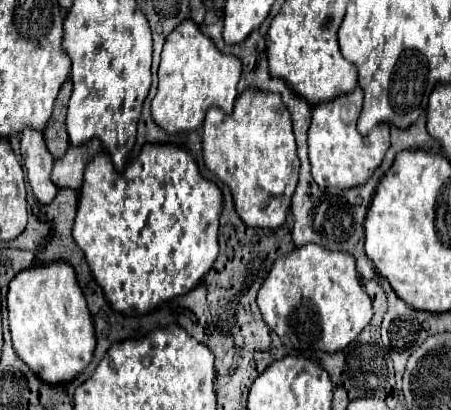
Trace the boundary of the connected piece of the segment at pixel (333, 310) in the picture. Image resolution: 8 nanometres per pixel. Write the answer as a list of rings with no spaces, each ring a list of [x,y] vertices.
[[[312,242],[272,264],[258,292],[258,308],[266,324],[278,336],[288,338],[292,346],[324,352],[344,350],[372,318],[372,300],[362,286],[354,256],[330,252]]]

